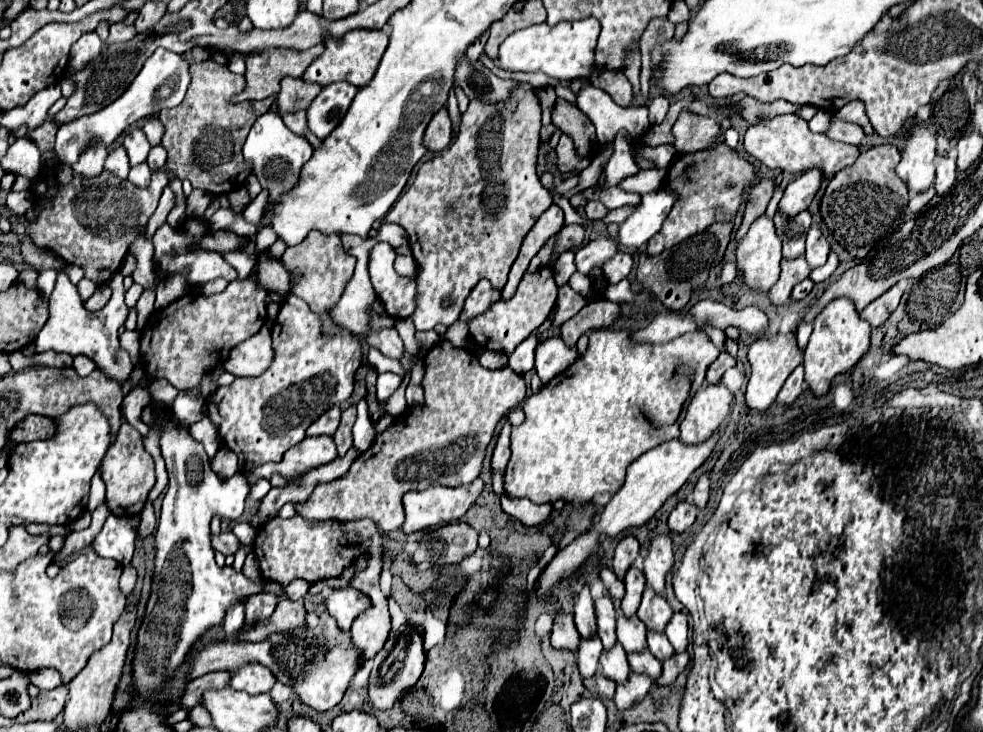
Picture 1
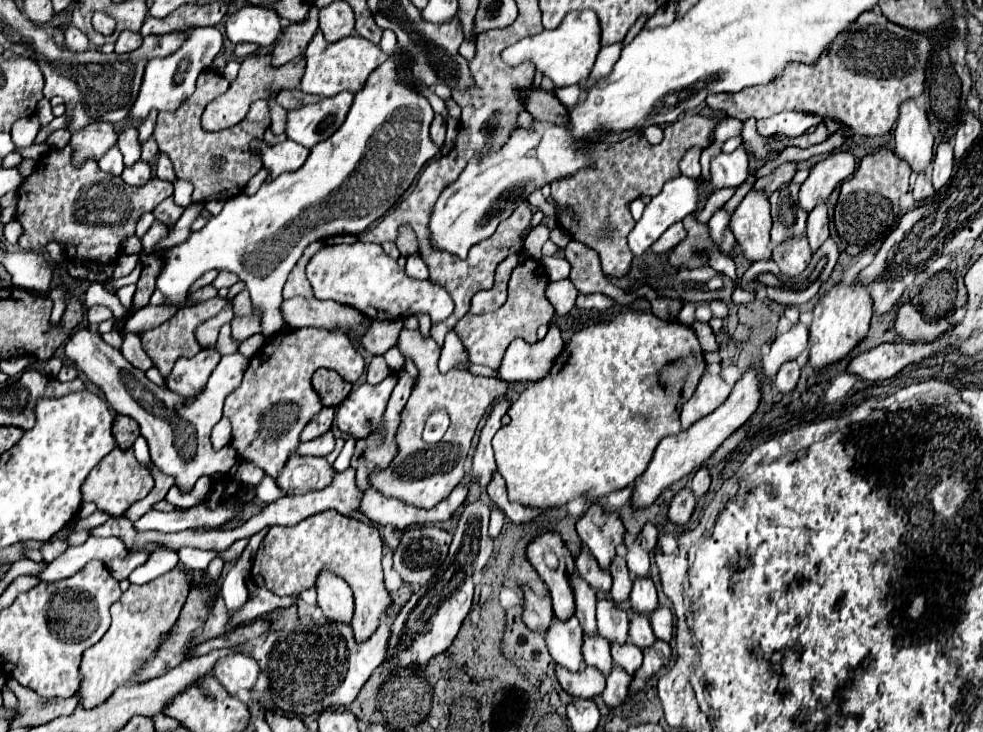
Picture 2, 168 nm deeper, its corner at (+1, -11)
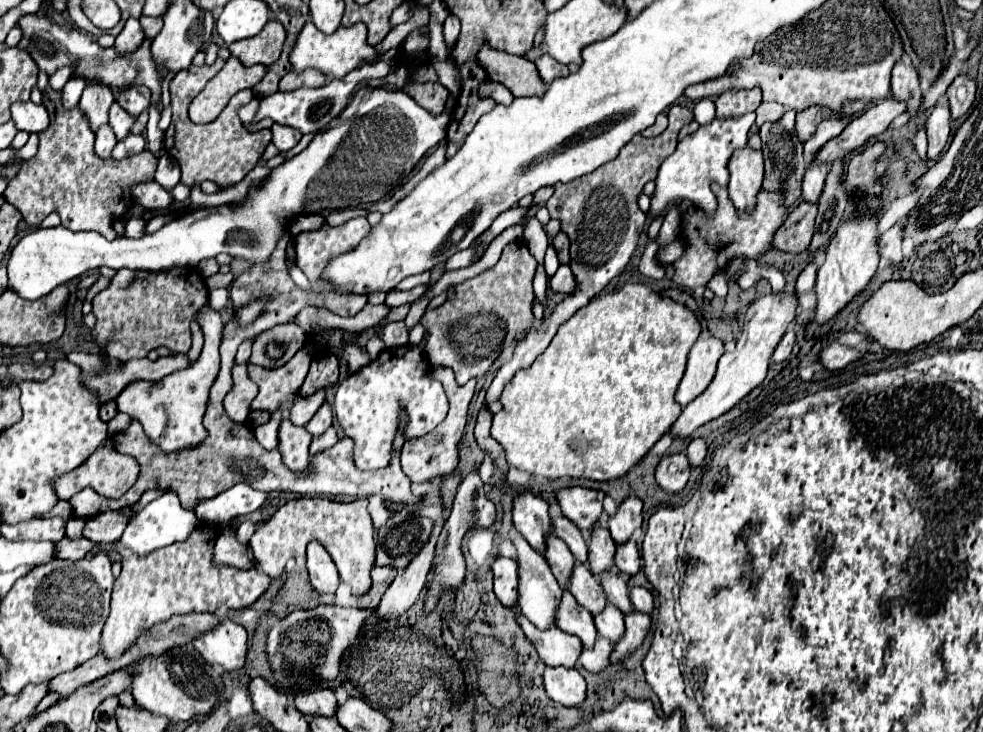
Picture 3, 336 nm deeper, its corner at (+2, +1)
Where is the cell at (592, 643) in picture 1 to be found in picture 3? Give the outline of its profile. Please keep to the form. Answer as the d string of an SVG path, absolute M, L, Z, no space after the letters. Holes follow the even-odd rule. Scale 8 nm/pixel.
M512 531L512 545L516 547L516 563L518 563L518 605L522 613L528 617L528 621L536 623L536 627L548 627L548 623L554 623L552 607L556 607L556 599L560 599L562 589L554 579L550 567L546 567L542 555L536 553L532 547L528 547L528 543L516 531Z

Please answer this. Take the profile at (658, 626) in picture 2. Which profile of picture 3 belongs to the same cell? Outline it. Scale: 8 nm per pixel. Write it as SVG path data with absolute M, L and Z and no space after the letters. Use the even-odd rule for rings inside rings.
M630 587L628 589L628 597L630 597L630 603L636 611L642 611L642 613L650 613L652 607L654 607L654 599L652 599L652 593L644 587Z

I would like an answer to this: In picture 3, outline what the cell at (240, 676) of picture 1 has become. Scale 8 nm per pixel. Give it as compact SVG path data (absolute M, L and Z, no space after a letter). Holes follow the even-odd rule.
M228 617L214 629L198 635L192 645L208 663L220 665L226 671L240 669L246 659L246 631Z

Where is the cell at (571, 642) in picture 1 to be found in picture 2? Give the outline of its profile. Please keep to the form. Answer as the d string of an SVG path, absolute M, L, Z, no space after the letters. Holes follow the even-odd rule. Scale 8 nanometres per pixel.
M527 589L525 591L525 601L527 601L525 611L523 611L525 625L535 633L545 633L551 627L553 619L555 619L551 599L537 597L531 589Z

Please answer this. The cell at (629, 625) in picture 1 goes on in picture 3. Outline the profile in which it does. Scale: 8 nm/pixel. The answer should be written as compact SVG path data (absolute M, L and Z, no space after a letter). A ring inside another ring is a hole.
M574 563L570 579L566 583L566 589L574 595L574 599L586 607L592 615L600 613L606 605L606 595L596 581L596 577L590 573L590 569L584 563Z

